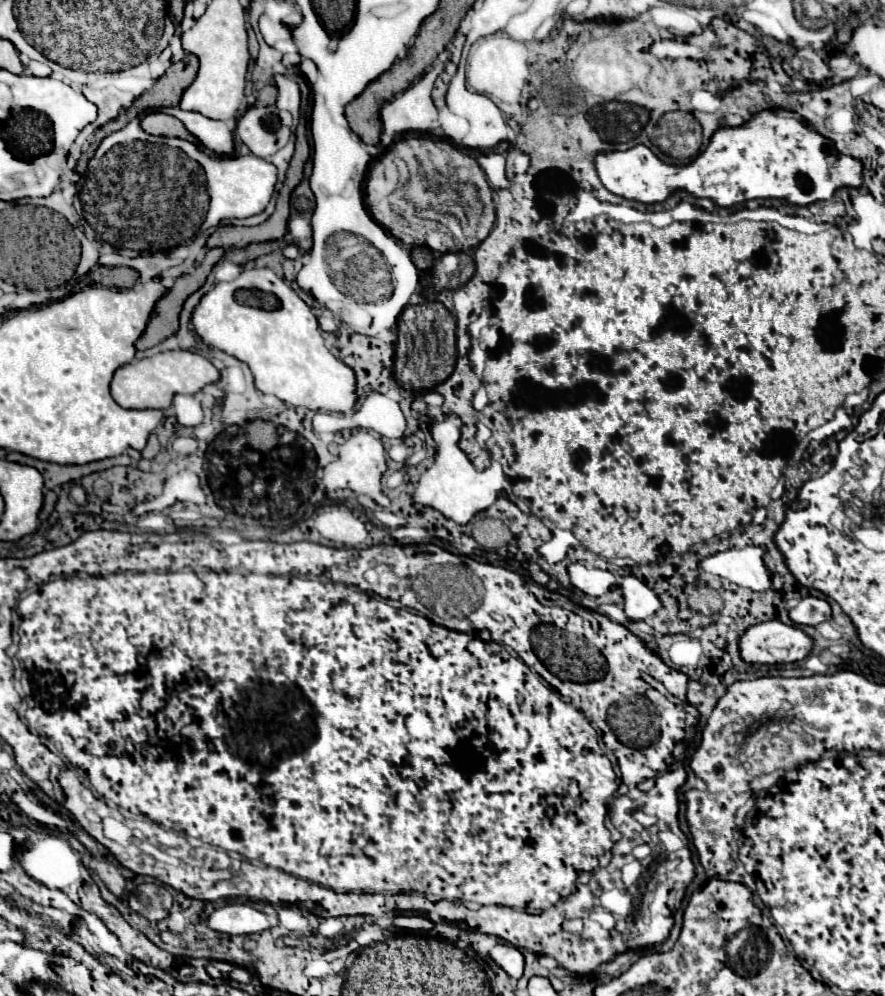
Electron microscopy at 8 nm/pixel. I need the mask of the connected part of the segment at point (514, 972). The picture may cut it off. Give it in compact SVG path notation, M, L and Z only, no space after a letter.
M495 945L487 953L511 979L519 979L523 975L523 955L513 945Z

